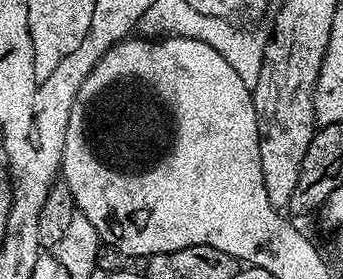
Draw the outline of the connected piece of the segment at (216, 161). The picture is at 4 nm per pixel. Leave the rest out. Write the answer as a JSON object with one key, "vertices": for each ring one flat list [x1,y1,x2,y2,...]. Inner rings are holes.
{"vertices":[[133,35,112,45,103,59,95,63,87,79,83,79,71,107,71,119,67,121,67,139,60,171,63,184,71,191,74,206,80,213,87,215,87,219,91,219,91,224,104,244,126,252,127,255,150,258,156,253,170,253,196,245,210,245,212,249,232,251,242,246,244,241,270,234,270,229,277,225,279,209,271,203,271,199,267,199,267,187,263,187,263,163,259,163,259,127,251,86,239,79,231,63,227,63,227,59,223,59,215,47,207,47,207,43,195,39,172,35,162,36,160,40,158,42,157,39,142,39]]}

